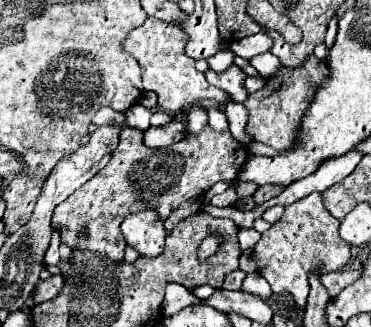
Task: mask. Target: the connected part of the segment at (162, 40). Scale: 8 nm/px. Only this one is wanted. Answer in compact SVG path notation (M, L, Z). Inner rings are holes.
M147 18L143 26L135 28L125 44L123 50L129 52L141 66L141 76L143 76L143 90L145 92L155 92L157 94L157 106L161 106L165 112L183 112L191 104L197 104L201 100L209 100L215 104L227 104L229 96L221 92L219 88L207 84L205 76L197 72L195 60L185 56L185 42L187 34L175 26L167 24L157 18Z

